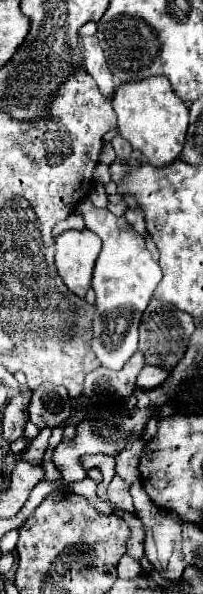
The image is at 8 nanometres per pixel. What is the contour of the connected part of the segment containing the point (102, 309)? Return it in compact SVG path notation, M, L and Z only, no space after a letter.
M87 201L79 203L79 209L85 217L85 227L97 233L103 241L103 249L93 271L93 289L97 295L97 311L93 317L93 351L103 367L121 369L137 351L137 327L151 301L153 289L161 281L161 269L157 261L153 261L143 235L135 233L125 217L117 217L109 209L93 207Z

